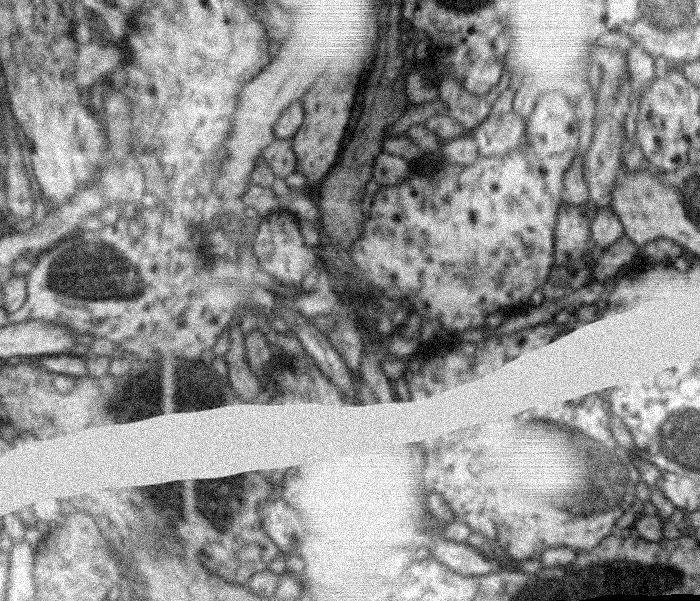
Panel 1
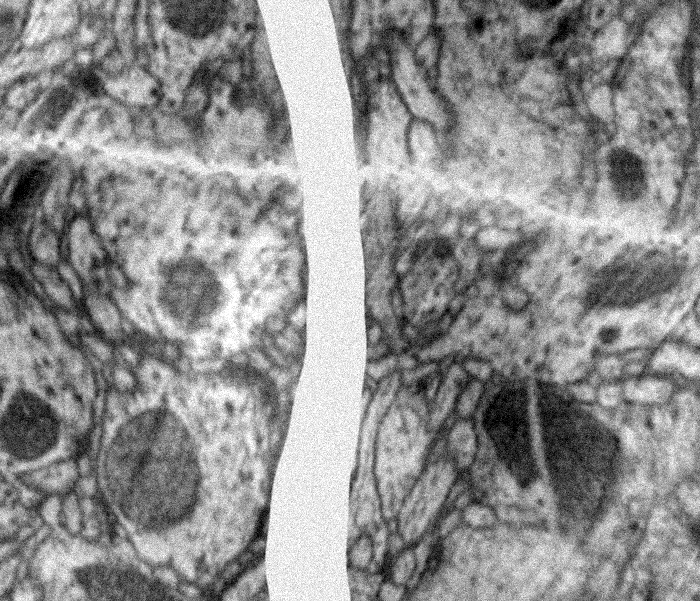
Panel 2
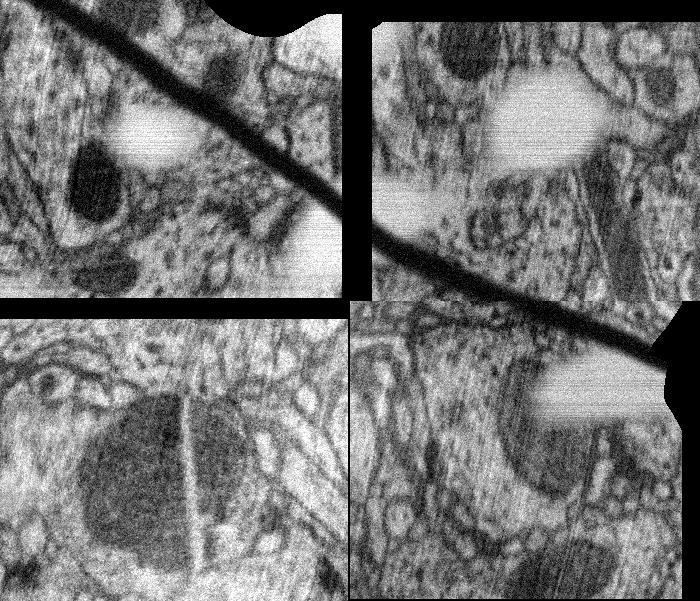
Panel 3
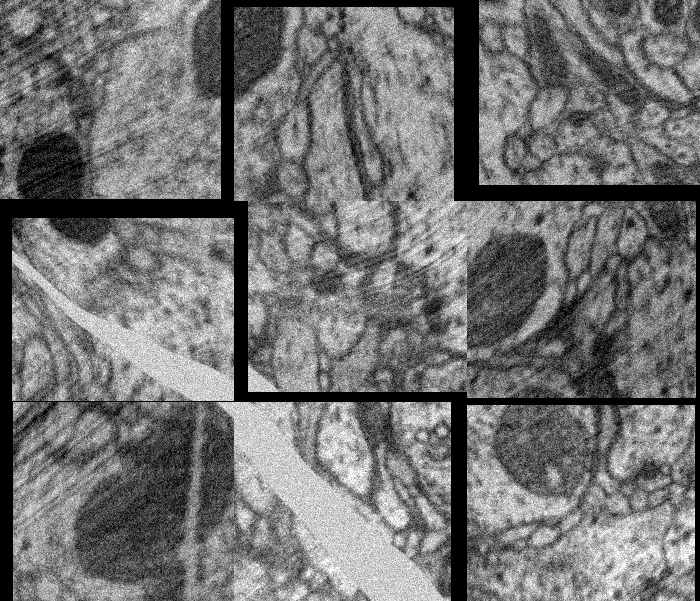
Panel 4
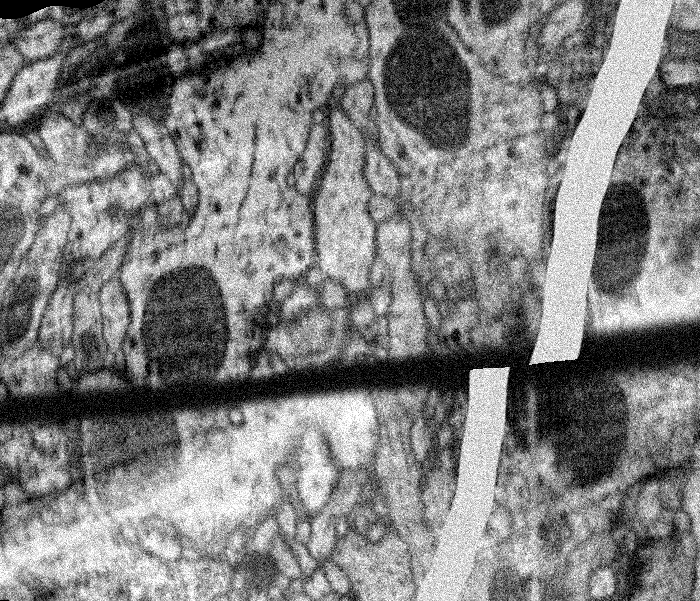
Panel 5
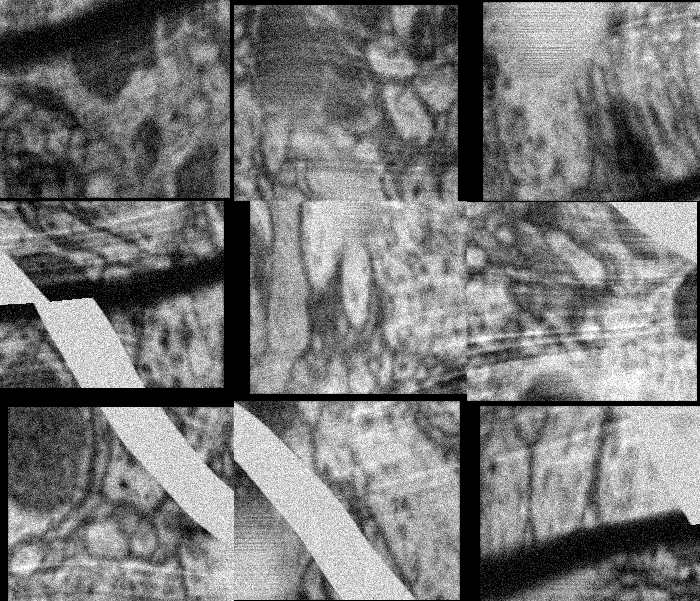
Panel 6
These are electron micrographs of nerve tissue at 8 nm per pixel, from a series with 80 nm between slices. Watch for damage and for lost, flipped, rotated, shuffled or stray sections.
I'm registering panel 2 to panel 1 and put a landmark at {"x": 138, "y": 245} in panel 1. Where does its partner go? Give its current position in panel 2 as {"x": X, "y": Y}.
{"x": 599, "y": 244}

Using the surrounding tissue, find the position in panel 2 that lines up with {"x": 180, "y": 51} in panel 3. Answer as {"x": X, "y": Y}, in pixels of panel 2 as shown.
{"x": 497, "y": 31}

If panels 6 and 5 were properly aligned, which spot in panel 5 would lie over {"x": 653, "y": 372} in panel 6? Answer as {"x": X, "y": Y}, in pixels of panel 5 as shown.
{"x": 491, "y": 186}

